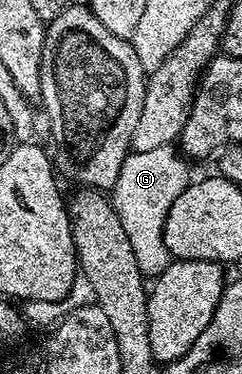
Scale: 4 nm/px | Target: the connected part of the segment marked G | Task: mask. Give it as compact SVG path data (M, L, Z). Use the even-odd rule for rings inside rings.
M164 145L154 150L130 152L120 169L119 179L111 190L111 202L121 219L125 233L135 252L137 265L145 277L154 277L163 272L170 263L165 243L166 217L171 203L190 184L188 162L173 145Z

